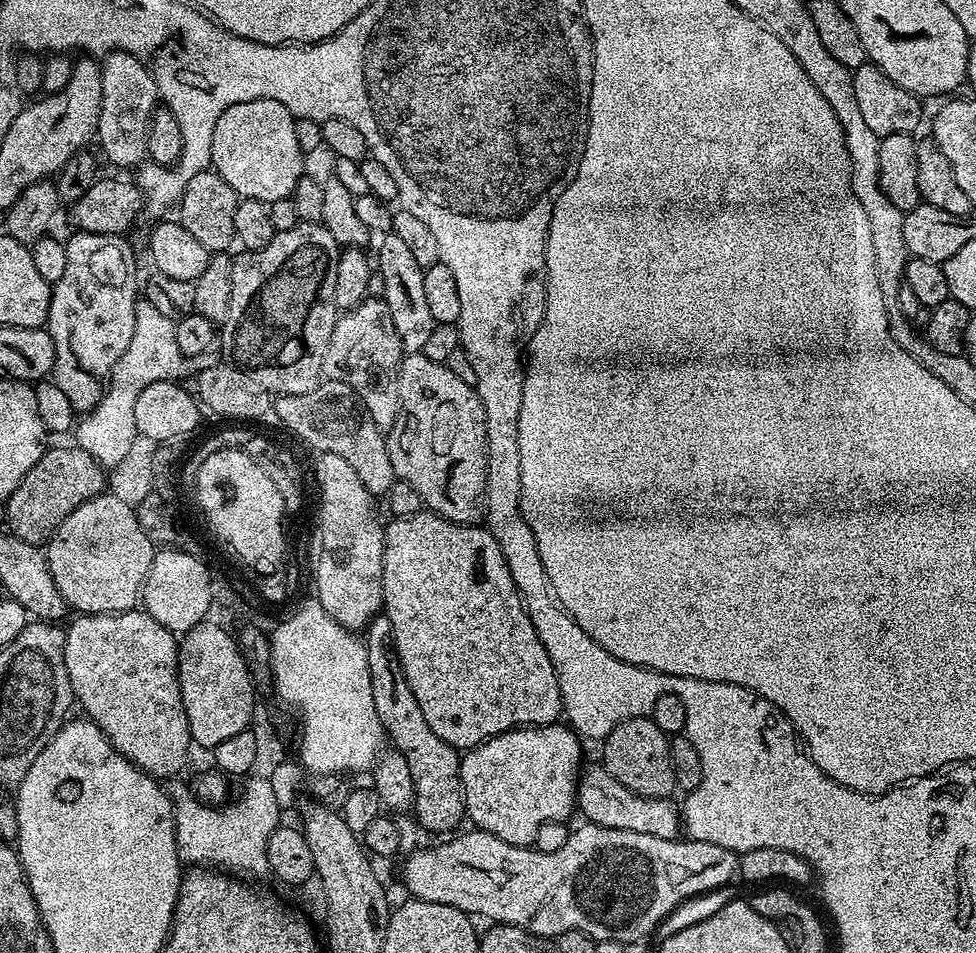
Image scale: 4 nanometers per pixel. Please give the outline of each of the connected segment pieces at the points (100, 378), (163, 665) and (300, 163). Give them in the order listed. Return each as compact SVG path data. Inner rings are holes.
M77 231L75 235L64 244L66 271L62 278L58 278L58 282L52 285L46 327L50 338L54 338L56 355L50 379L66 393L66 398L70 398L70 406L77 414L87 414L99 406L118 358L126 354L126 346L130 346L130 338L134 338L138 280L136 284L136 256L124 236L81 231Z
M133 610L130 612L115 612L114 614L98 614L89 616L80 614L75 617L77 620L72 625L67 625L64 634L64 657L66 658L66 674L70 678L72 694L77 705L84 707L83 715L92 720L104 731L106 738L112 743L112 749L118 754L122 754L134 766L147 772L149 776L157 778L176 778L181 775L184 763L188 760L188 751L193 751L194 745L190 726L186 722L186 710L182 706L182 694L180 693L180 645L177 633L166 630L149 612L143 610Z
M273 100L238 102L230 106L218 118L218 126L214 126L211 167L245 200L261 200L270 205L275 200L289 199L306 172L306 153L299 148L295 133L296 119L282 102Z

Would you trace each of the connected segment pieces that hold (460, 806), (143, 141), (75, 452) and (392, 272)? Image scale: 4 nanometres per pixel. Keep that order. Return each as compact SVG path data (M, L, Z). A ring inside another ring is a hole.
M383 614L373 618L368 624L362 636L364 649L366 650L366 662L370 662L370 690L374 690L374 710L378 714L378 722L384 727L387 739L392 740L391 747L405 756L410 766L410 775L414 781L416 796L413 798L412 807L416 820L428 832L448 832L461 827L460 819L465 819L464 789L460 787L460 761L461 753L451 748L434 730L430 730L430 722L426 722L421 708L418 707L418 698L414 698L414 690L404 677L404 671L400 665L400 659L396 657L396 643L392 637L390 618Z
M110 52L103 57L100 73L102 114L96 140L110 163L120 168L135 169L148 155L148 123L152 121L152 114L158 107L158 93L151 67L143 60L134 58L134 54Z
M78 446L71 447L49 447L42 454L42 458L38 458L38 462L30 470L30 474L26 474L26 478L22 478L22 482L16 487L14 494L8 496L6 501L8 524L6 524L6 528L22 542L30 542L37 546L47 545L48 540L56 533L56 528L62 526L62 522L66 522L66 518L70 514L74 514L74 510L78 510L78 506L82 506L82 502L90 502L90 498L101 495L105 491L106 469L93 456L86 454L86 450L82 450Z
M391 234L385 235L380 244L380 264L378 260L378 271L382 274L383 285L386 286L383 296L386 306L390 310L390 318L394 318L394 330L398 330L400 345L404 347L405 353L423 352L427 340L430 339L430 330L438 323L432 317L428 304L426 303L426 286L424 285L424 269L414 258L414 253L402 243L402 238Z

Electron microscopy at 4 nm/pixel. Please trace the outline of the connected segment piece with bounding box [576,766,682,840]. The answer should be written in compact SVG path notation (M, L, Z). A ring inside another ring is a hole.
M603 766L597 768L585 767L582 772L582 779L576 785L576 803L578 812L584 815L583 819L589 824L597 824L603 828L614 830L634 830L634 834L654 834L654 838L666 838L667 840L677 839L682 832L682 812L672 798L644 797L638 793L631 792L612 777Z

